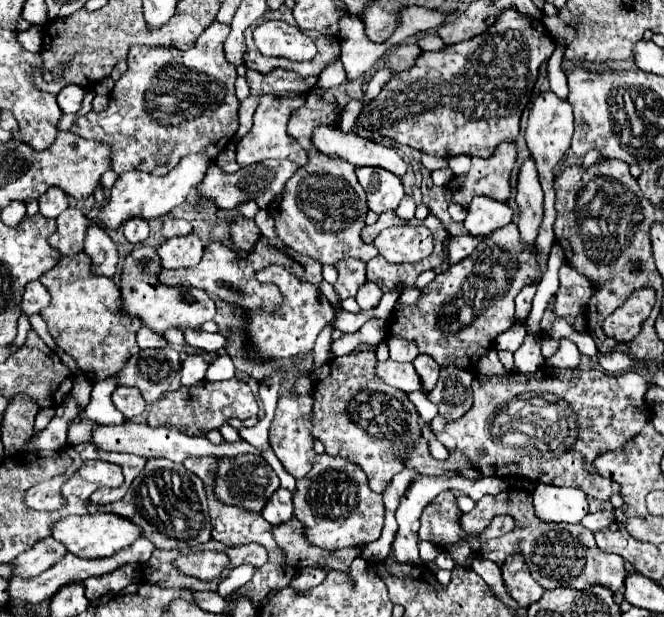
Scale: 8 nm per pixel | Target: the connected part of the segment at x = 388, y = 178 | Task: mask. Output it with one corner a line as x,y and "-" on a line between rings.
362,166
362,168
356,168
356,176
362,188
366,190
370,210
382,214
386,210
398,208
400,200
404,198
404,188
396,174
384,168

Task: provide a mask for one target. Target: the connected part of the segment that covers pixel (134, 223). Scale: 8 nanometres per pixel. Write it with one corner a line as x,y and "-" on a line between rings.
128,218
122,224
122,230
124,230
124,236
130,244
138,244
148,238
148,222
142,218

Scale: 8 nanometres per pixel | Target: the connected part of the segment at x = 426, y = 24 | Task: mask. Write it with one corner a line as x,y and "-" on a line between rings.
412,6
408,10
404,10
402,24
398,26
398,30
384,42
386,50
390,50
392,46
398,46
402,42
406,42
410,36
418,34
418,32
426,32
430,28
436,28
444,22
446,14
442,14
440,10
428,10
422,6

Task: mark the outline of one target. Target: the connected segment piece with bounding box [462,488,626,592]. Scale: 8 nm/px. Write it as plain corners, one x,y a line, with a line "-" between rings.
508,488
496,496
486,494
482,500
476,502
474,510
468,514
462,514
462,522
464,522
464,530
468,530
468,534
480,534
484,526
488,526
488,522
492,520
492,516
496,514
508,514
516,518
516,530
508,532
502,538
496,540
488,540
484,542
484,550
482,556
496,562
498,566
504,564
508,554
520,552
524,554
532,578
542,586
542,588
556,588
556,586
568,586
568,588
576,588
576,590
586,590
592,584
604,584
608,586
612,592
620,590
624,586
624,578
626,578
626,570
624,570
624,562
620,556
598,550
594,534
582,526
570,526
568,534
550,534
556,526
560,524
550,524
550,522
542,522
536,512
534,512
534,504
532,504
532,494
528,490
520,490
520,488

